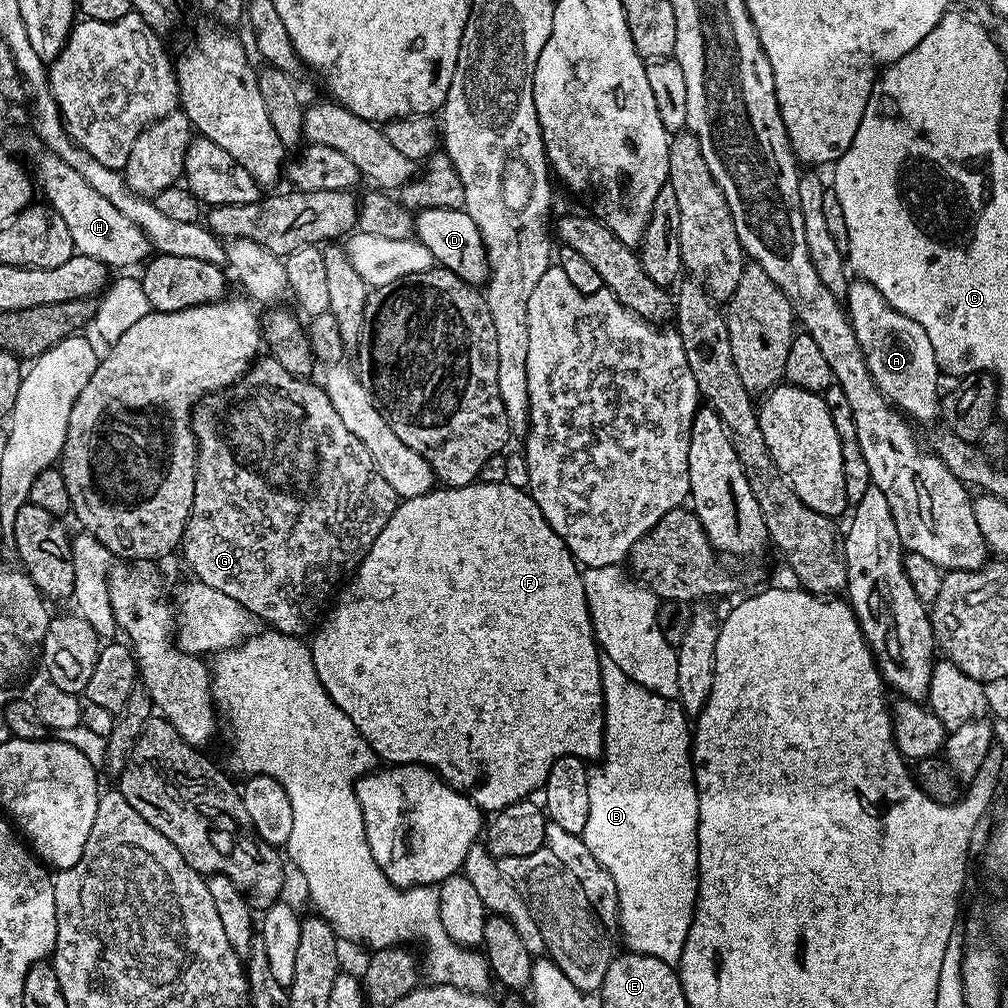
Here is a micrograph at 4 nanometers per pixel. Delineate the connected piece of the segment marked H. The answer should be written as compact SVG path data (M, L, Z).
M43 151L38 155L34 166L34 176L37 185L40 186L46 197L45 201L55 209L55 211L62 216L62 220L66 222L67 229L70 230L70 236L73 247L77 253L90 256L98 261L103 262L107 267L124 268L120 270L128 270L130 266L137 264L141 265L144 261L147 261L152 254L153 247L149 239L143 233L138 225L134 224L127 216L123 216L117 208L112 206L112 203L104 198L99 192L96 192L90 184L86 183L84 178L71 168L69 164L66 164L60 157L55 156L49 151Z

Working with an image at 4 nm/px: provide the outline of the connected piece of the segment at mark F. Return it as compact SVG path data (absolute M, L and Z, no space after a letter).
M473 482L461 488L440 486L421 496L401 499L390 522L386 522L382 534L374 538L374 546L370 546L366 558L347 581L346 587L348 589L344 593L339 593L341 596L336 609L327 613L328 621L326 616L311 637L312 661L330 698L348 715L350 722L354 722L364 741L381 761L389 760L396 764L392 766L427 766L439 773L453 788L467 790L466 795L480 807L481 813L499 814L510 805L531 797L528 795L535 788L536 791L543 789L550 766L558 758L579 756L585 762L596 762L603 757L602 652L592 632L582 568L563 536L552 529L550 522L546 522L542 510L538 510L534 498L525 489L507 483Z

